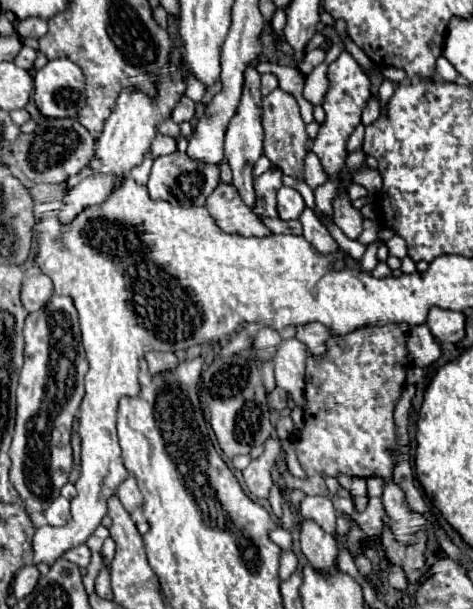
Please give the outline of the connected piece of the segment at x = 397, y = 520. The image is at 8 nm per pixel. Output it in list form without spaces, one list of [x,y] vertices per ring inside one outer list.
[[[394,482],[386,484],[382,502],[384,502],[384,510],[386,510],[388,518],[392,520],[392,528],[396,532],[398,540],[410,542],[412,536],[416,536],[418,528],[426,526],[426,518],[422,514],[414,512],[406,504],[406,496],[398,484],[394,484]]]

